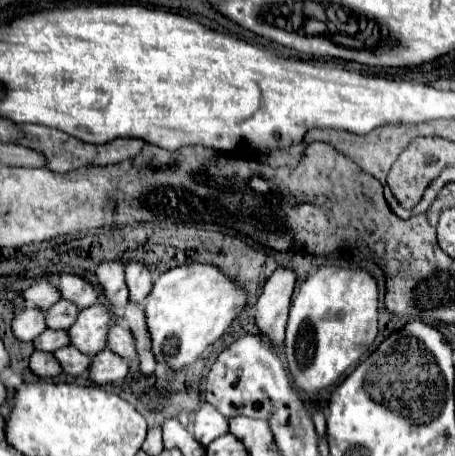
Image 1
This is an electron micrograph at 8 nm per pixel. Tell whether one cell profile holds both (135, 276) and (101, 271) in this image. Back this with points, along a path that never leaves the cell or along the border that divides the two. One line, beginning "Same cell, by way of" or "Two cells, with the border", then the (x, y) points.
Two cells, with the border (126, 264), (125, 281), (129, 292), (129, 301)

